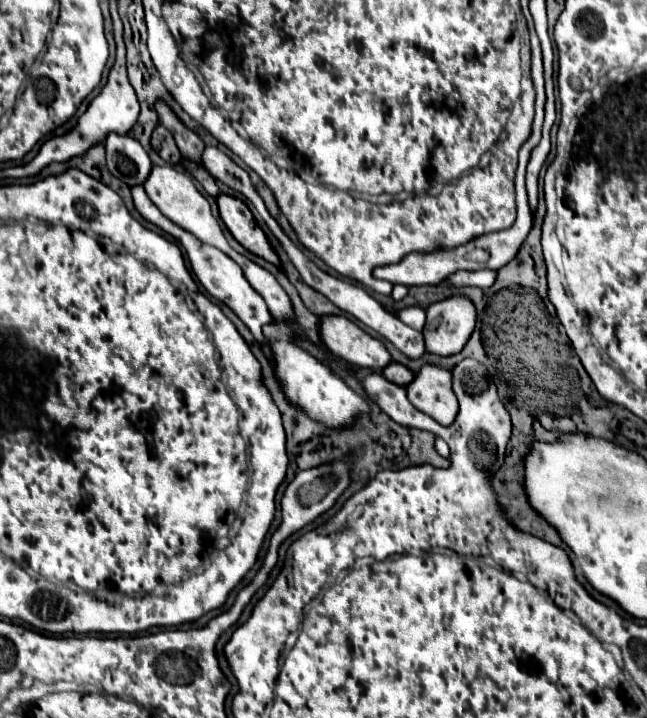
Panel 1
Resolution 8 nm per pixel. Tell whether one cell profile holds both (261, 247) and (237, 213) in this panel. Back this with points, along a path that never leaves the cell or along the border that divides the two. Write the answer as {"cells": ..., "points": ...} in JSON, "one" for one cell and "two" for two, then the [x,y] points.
{"cells":"one","points":[[247,235]]}

